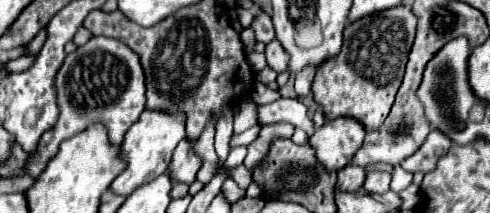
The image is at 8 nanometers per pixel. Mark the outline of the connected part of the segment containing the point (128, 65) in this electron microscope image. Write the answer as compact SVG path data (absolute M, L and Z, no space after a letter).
M92 37L86 45L66 55L64 65L56 75L56 89L60 119L52 131L44 133L36 155L30 155L26 169L30 177L38 177L42 173L64 139L74 137L92 123L104 123L108 127L110 143L122 143L124 133L132 127L132 123L138 121L140 113L146 107L146 83L138 55L124 43L108 37Z

